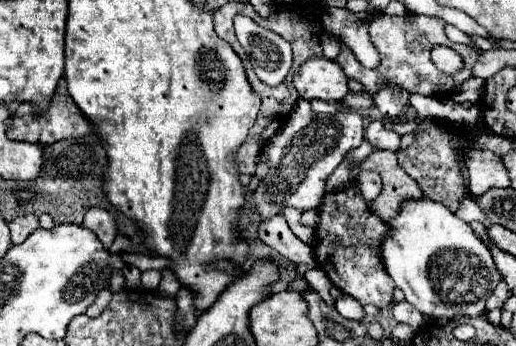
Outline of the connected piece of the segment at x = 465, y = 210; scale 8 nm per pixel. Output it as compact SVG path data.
M469 195L461 199L461 207L457 209L457 217L467 221L467 223L471 223L471 221L481 221L483 223L485 221L485 213L473 203L473 199Z

